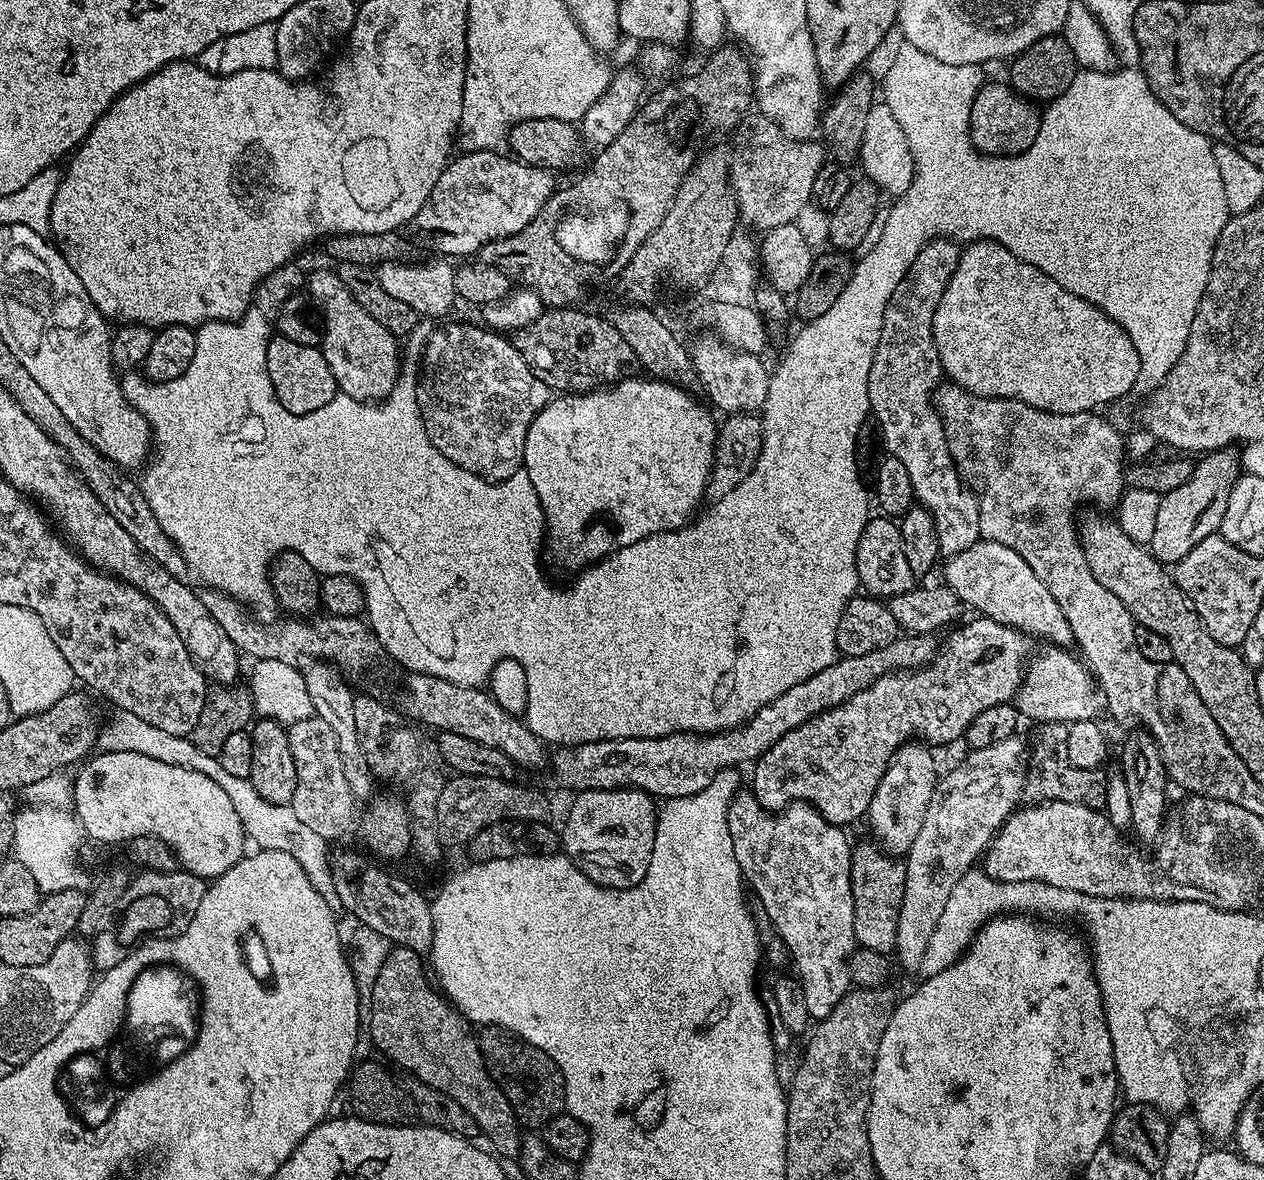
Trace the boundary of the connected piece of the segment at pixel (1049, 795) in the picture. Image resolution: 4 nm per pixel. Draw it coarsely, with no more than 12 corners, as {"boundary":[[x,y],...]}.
{"boundary":[[1068,724],[1030,740],[1023,799],[1100,810],[1108,772],[1066,754]]}

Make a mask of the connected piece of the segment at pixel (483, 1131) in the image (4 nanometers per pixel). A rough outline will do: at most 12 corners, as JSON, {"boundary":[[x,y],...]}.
{"boundary":[[389,951],[373,1046],[442,1090],[505,1161],[522,1125],[421,953]]}

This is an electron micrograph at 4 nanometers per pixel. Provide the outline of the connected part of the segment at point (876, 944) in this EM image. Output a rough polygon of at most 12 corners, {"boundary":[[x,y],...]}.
{"boundary":[[879,844],[852,849],[857,945],[896,942],[905,861]]}

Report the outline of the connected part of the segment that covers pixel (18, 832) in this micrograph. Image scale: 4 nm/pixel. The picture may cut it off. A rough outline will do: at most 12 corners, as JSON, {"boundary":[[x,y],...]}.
{"boundary":[[58,806],[15,813],[14,858],[41,893],[87,889],[82,830]]}

